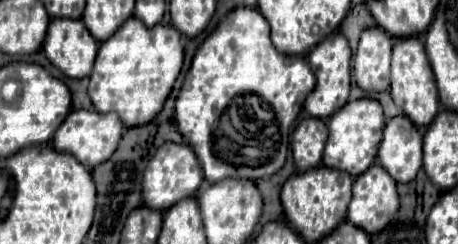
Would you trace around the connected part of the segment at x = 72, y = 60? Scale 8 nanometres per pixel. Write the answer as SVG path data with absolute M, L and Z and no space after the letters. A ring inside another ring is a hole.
M52 18L44 40L44 52L66 76L84 78L92 70L98 42L80 18Z

